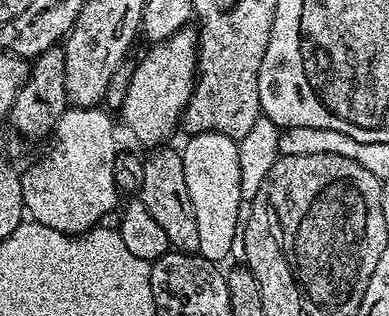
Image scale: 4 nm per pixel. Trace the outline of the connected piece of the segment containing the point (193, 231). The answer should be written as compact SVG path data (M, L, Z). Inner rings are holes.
M161 146L149 152L141 170L138 201L159 223L159 228L167 234L169 245L176 251L186 254L197 253L199 246L199 228L195 223L194 205L191 204L187 182L184 179L183 162L175 149Z

